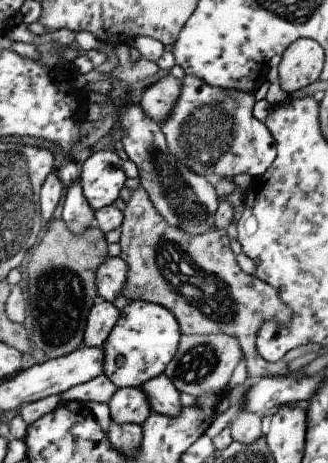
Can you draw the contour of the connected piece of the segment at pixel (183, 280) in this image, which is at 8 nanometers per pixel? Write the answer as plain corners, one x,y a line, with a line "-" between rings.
142,186
132,191
131,199
123,206
123,211
120,257
129,265
129,271
125,287
121,289
121,296
129,299
129,302
143,300
169,309
178,320
182,335
223,333
237,339
242,350
242,358
245,359
249,380
290,374
288,363
283,358
276,362
267,362
261,357
257,352
256,338
261,323
273,317
287,327
292,310
279,299
277,291
269,283
240,269
225,230
214,229
201,235
189,235
179,227
169,225
165,217
159,215
159,211
155,209

